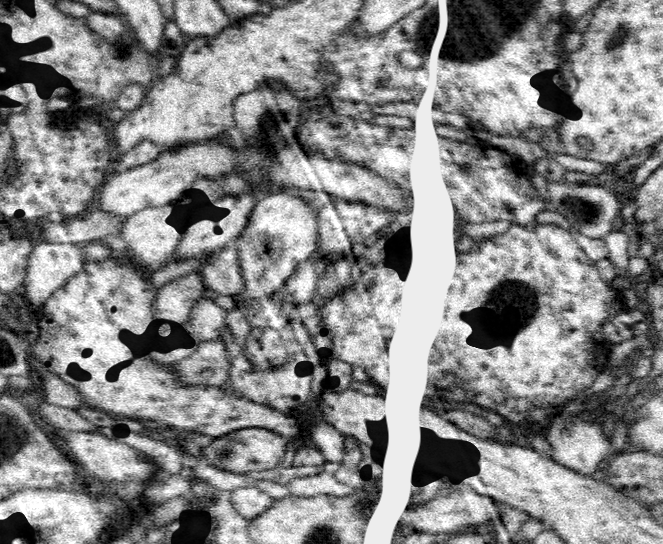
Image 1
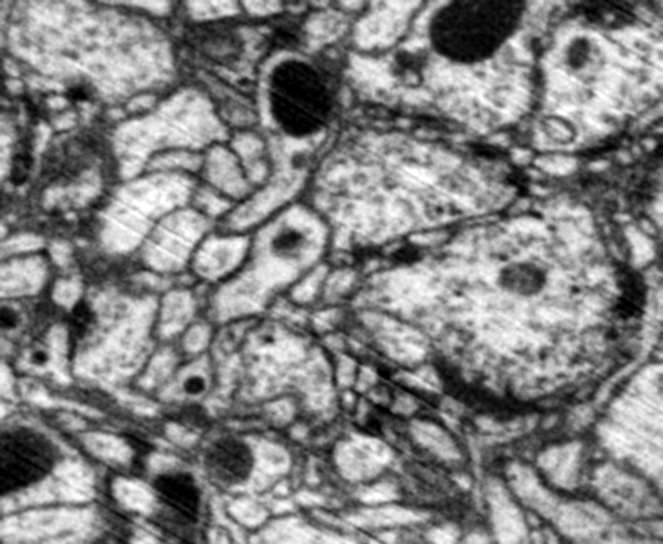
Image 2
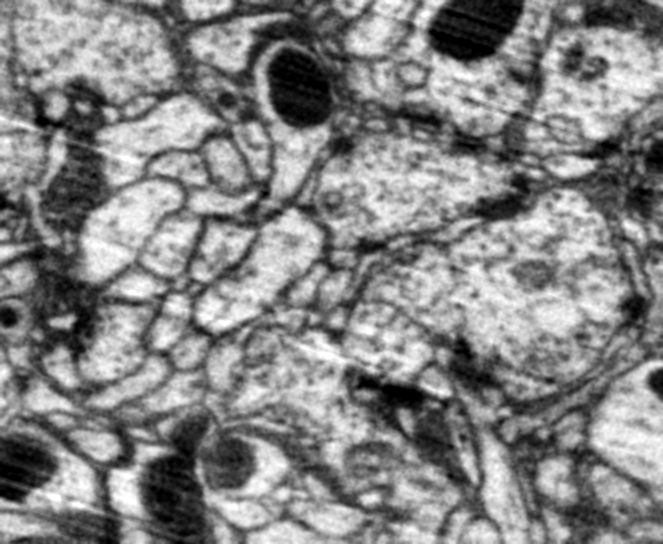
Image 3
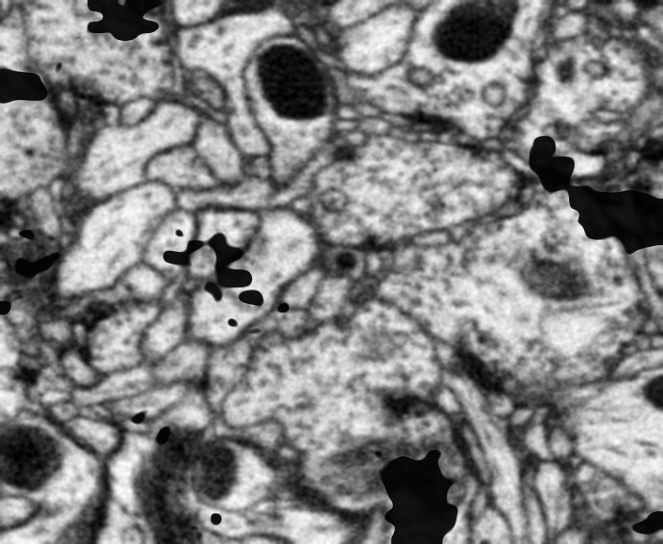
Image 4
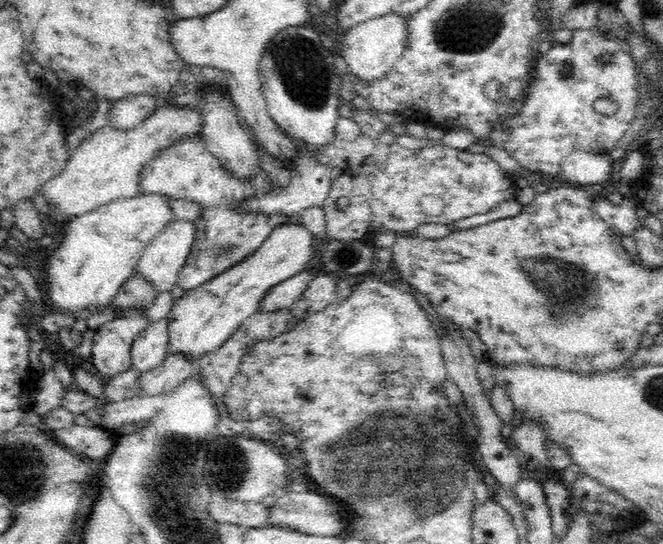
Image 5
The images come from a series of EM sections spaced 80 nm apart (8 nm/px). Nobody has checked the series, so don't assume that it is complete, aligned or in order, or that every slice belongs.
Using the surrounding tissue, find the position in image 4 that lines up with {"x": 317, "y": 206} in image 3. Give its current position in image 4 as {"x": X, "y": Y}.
{"x": 314, "y": 205}

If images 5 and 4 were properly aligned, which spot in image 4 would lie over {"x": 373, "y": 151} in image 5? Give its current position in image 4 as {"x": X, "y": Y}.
{"x": 373, "y": 148}

